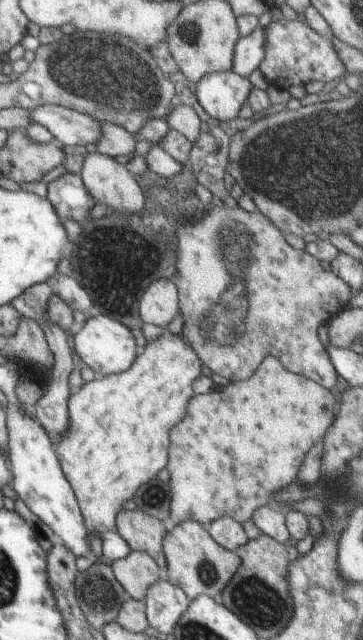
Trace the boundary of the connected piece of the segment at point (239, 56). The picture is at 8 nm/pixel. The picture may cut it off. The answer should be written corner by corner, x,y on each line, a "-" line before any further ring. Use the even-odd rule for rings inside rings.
261,26
252,30
248,36
239,37
234,46
232,70
247,78
259,68
265,57
264,42
266,42
266,30

